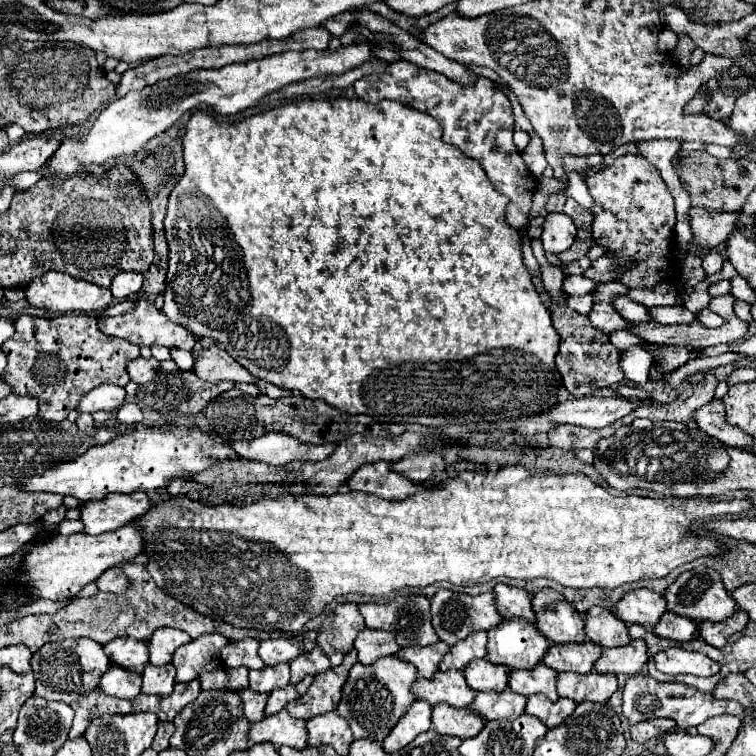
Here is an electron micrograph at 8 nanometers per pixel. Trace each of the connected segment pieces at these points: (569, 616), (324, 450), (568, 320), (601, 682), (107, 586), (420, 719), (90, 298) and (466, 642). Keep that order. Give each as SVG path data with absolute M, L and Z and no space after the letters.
M544 588L534 594L532 610L536 614L536 628L552 644L584 642L584 620L580 614L564 600L564 596L552 588Z
M270 432L254 440L240 440L230 442L230 448L234 448L238 458L244 460L256 460L270 466L284 466L292 460L324 460L328 454L332 454L336 444L326 446L312 446L312 444L300 444L296 438L282 434L282 432Z
M566 296L560 304L550 300L548 308L552 314L552 324L558 330L558 334L562 336L560 352L556 356L556 366L558 366L558 372L562 374L566 390L572 396L576 396L576 398L592 396L600 388L612 388L626 380L624 372L620 368L620 350L612 346L610 334L600 332L598 328L594 328L590 324L588 316L572 310L566 302Z
M560 672L558 674L558 694L564 698L574 700L576 704L590 700L590 702L606 702L614 692L618 690L618 680L614 674L598 674L598 672L588 672L588 674L576 674L576 672Z
M118 566L108 568L108 572L104 572L96 584L102 592L124 592L124 588L128 588L128 580L124 580L124 572Z
M414 700L414 704L410 704L406 714L396 724L396 728L392 728L392 732L384 738L382 742L384 750L388 754L398 752L400 748L408 746L418 734L422 734L424 730L430 730L430 724L432 724L430 714L432 714L432 706L428 702Z
M46 272L38 278L34 278L26 288L24 288L26 300L30 306L46 310L46 312L54 312L54 314L66 314L66 312L100 312L104 310L110 300L112 294L108 288L84 282L80 278L72 278L64 272Z
M474 632L472 636L458 640L454 646L450 646L450 652L442 658L440 670L462 670L470 660L484 658L486 656L486 632Z

